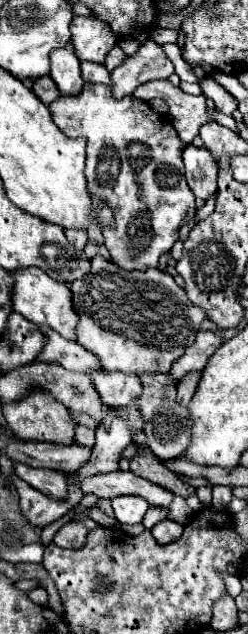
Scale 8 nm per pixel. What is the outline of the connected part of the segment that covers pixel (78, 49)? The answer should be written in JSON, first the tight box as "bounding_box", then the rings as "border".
{"bounding_box":[71,17,117,63],"border":[[[73,17],[71,21],[71,43],[75,47],[75,55],[83,61],[103,63],[105,55],[117,43],[111,27],[101,19],[89,17]]]}

